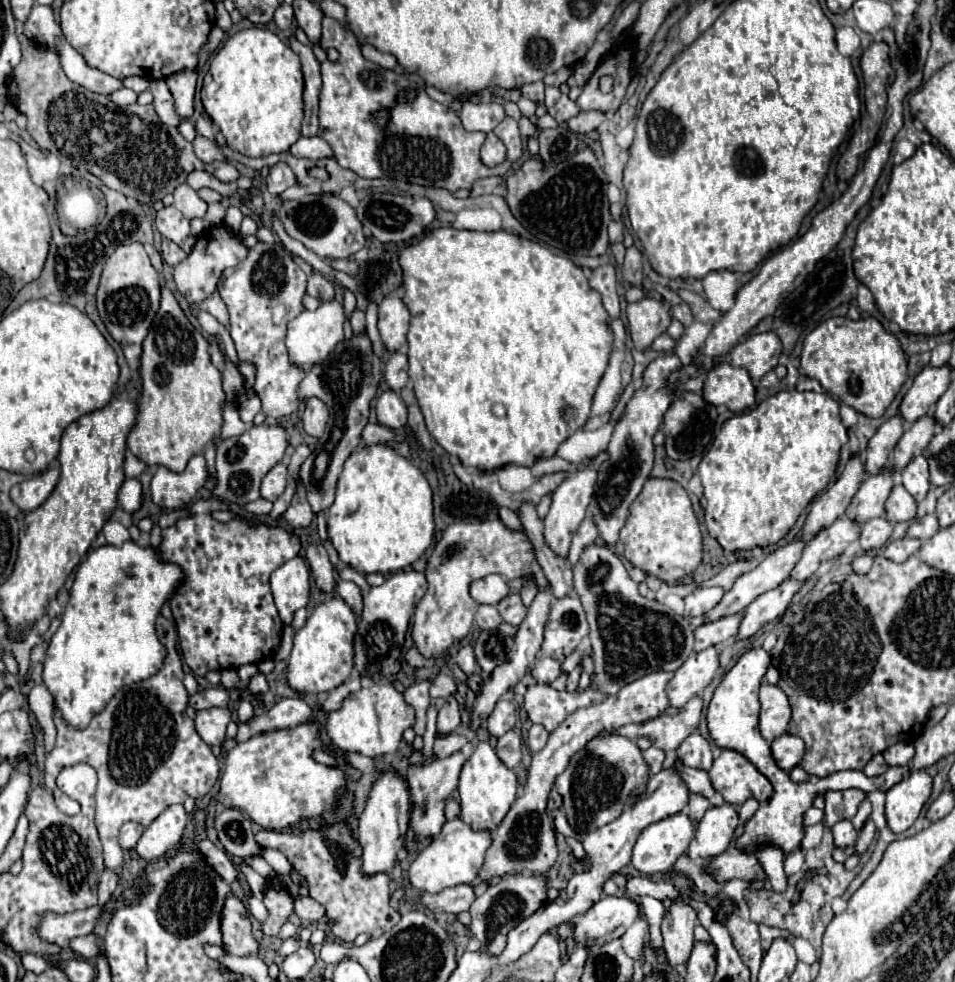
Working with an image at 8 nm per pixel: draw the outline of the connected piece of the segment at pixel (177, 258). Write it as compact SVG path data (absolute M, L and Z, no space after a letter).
M163 238L163 242L161 242L161 256L163 256L165 264L177 266L185 258L185 252L175 242L169 242L169 240Z

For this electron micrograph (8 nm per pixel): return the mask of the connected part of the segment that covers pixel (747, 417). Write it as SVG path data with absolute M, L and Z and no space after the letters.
M783 390L783 392L777 392L775 396L769 396L767 400L763 400L761 404L757 404L755 408L751 408L751 410L739 414L739 416L729 418L729 420L723 424L719 436L713 440L711 450L703 456L703 460L701 460L699 464L699 476L701 476L703 488L705 488L705 500L707 500L707 504L705 504L705 524L707 524L709 534L711 534L725 550L729 550L729 552L733 552L733 550L751 550L751 548L755 547L765 548L769 546L769 544L777 544L777 542L793 528L793 524L797 522L801 510L803 510L821 490L825 490L825 488L829 486L829 482L833 480L841 450L841 440L839 440L837 434L843 434L843 436L845 436L845 426L841 424L841 416L839 416L839 402L833 400L833 398L831 398L829 394L825 394L825 392L823 392L823 394L817 394L817 392L797 392L797 390L787 392L787 390Z

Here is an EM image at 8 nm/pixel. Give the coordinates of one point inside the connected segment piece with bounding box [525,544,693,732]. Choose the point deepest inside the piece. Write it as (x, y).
(631, 636)

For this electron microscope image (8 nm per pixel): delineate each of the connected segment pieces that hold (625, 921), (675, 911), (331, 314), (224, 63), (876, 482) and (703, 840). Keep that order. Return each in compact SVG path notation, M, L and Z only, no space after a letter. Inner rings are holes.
M603 896L583 916L575 920L573 940L583 946L593 940L605 938L617 928L629 928L639 916L639 908L625 896Z
M683 898L673 900L661 924L663 948L667 952L667 962L671 966L685 964L689 960L693 948L695 922L697 922L697 912Z
M329 300L329 302L321 302L317 310L303 310L297 318L293 318L289 322L287 328L287 350L289 356L295 364L303 366L305 372L309 372L315 364L323 362L329 352L335 348L337 342L343 340L343 322L345 322L345 314L343 314L343 306L337 300Z
M245 28L233 34L211 60L201 100L211 120L221 128L229 148L253 158L289 152L301 136L303 120L303 74L299 58L271 30Z
M883 468L883 472L877 476L865 478L847 508L847 518L853 518L853 522L857 524L865 524L871 518L883 518L885 500L891 488L893 488L893 474L887 468Z
M731 804L709 808L695 830L687 856L691 860L697 860L725 852L733 840L737 824L739 824L739 816Z

